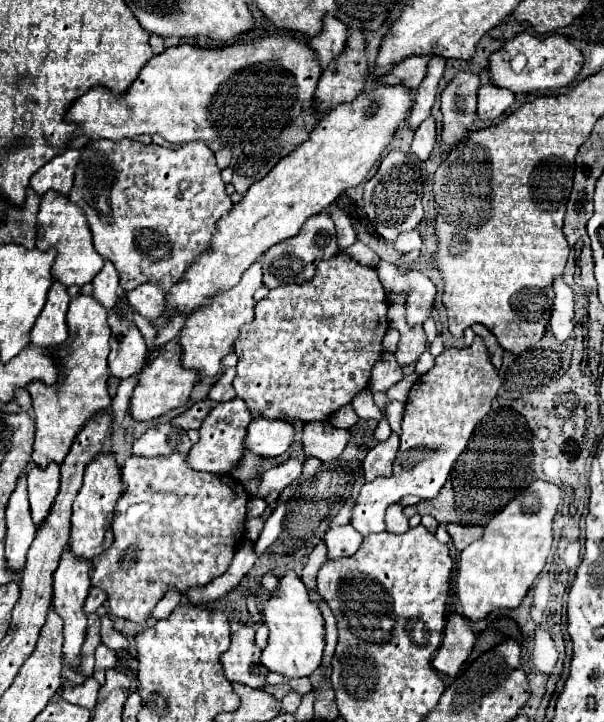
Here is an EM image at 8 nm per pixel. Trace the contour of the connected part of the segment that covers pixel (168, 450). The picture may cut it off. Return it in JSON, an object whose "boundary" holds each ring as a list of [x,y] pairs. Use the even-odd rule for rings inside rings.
{"boundary":[[[160,424],[146,430],[132,446],[132,454],[136,456],[168,456],[174,452],[186,454],[192,448],[186,432],[174,428],[170,424]]]}

